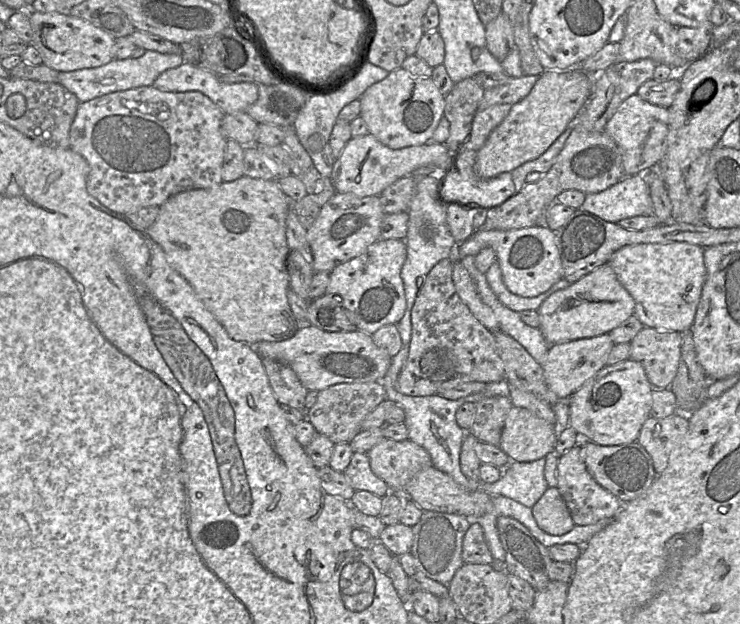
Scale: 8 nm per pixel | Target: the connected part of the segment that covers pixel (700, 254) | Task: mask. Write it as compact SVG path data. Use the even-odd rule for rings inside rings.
M686 242L628 245L617 250L607 264L633 297L634 316L644 327L675 332L691 330L707 277L703 248Z

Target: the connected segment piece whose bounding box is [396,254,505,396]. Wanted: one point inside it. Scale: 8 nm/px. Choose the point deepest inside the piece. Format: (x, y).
(449, 346)

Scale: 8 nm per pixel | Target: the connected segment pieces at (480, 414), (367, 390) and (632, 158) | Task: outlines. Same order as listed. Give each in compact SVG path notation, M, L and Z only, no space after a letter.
M493 396L476 403L476 416L469 432L479 441L499 446L505 420L511 408L509 397Z
M382 382L339 383L318 392L315 404L306 411L306 417L317 434L326 436L334 444L349 444L362 430L364 418L386 399Z
M637 93L625 99L606 124L605 132L616 142L622 153L626 176L655 168L667 151L669 112L642 99Z

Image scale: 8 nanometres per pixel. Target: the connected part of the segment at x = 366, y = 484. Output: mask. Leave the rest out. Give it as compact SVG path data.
M354 452L343 473L355 491L365 490L381 498L390 492L389 486L372 472L367 453Z

